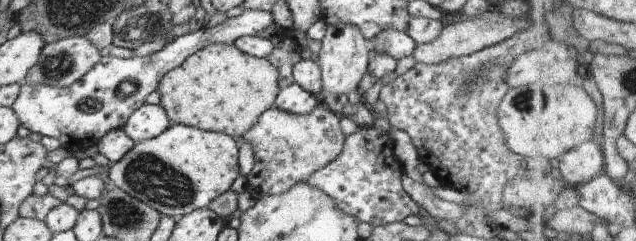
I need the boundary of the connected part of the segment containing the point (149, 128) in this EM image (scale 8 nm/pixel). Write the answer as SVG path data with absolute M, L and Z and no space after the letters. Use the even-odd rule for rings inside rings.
M143 103L135 112L131 113L122 129L136 144L159 136L170 126L166 110L160 104Z

